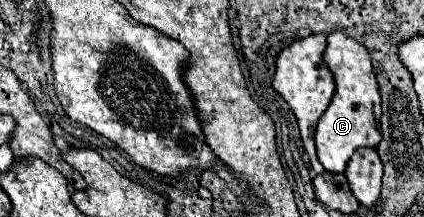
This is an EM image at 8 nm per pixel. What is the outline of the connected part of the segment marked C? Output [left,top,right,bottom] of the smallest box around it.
[315,31,381,173]

